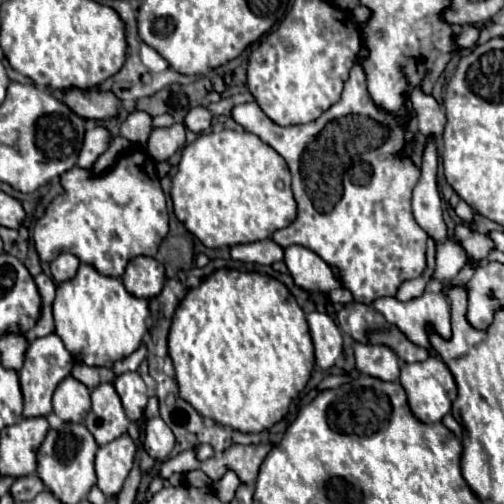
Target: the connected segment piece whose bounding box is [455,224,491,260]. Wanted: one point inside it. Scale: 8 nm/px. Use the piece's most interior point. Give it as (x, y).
(476, 245)

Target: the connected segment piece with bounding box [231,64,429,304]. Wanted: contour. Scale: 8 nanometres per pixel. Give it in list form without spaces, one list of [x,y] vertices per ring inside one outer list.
[[[355,64],[339,102],[309,124],[283,128],[255,102],[239,104],[231,112],[237,124],[271,146],[287,162],[293,176],[299,212],[291,226],[273,234],[273,242],[281,248],[299,244],[317,252],[341,272],[343,284],[359,304],[373,304],[379,298],[395,296],[403,282],[419,278],[425,270],[429,236],[411,212],[411,190],[421,172],[411,158],[399,158],[403,124],[413,116],[409,100],[407,106],[407,118],[395,118],[379,110],[367,94],[361,66]]]

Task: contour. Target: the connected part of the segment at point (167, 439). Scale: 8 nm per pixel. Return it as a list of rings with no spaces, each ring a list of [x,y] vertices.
[[[159,416],[149,418],[145,424],[145,442],[143,442],[147,454],[155,460],[163,460],[173,450],[173,444],[175,438],[171,434],[171,428]]]

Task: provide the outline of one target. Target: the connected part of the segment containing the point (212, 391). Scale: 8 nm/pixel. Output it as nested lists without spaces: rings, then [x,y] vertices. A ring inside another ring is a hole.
[[[221,268],[187,292],[175,310],[169,332],[169,356],[175,366],[179,396],[195,410],[221,426],[239,432],[261,432],[273,428],[289,410],[291,400],[305,388],[315,356],[305,312],[279,280]]]

